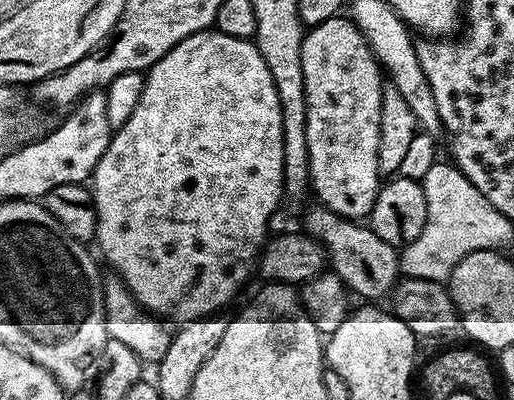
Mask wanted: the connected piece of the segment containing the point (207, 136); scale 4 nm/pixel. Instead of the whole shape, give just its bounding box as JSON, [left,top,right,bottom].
[90,30,285,322]

